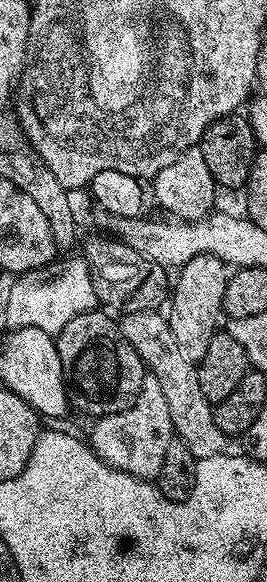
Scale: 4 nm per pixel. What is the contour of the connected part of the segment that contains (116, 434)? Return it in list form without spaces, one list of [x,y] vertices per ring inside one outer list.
[[[148,376],[142,382],[140,396],[127,408],[115,414],[104,414],[93,423],[88,445],[100,460],[120,472],[128,472],[137,478],[157,479],[164,464],[164,452],[176,436],[172,416],[168,412],[168,400],[160,389],[160,380]]]

